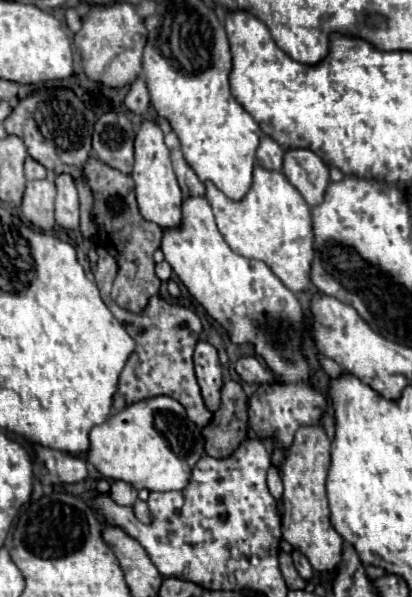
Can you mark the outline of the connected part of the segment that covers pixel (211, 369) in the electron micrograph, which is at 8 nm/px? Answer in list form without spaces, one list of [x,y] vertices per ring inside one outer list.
[[[198,342],[194,350],[194,370],[198,386],[202,390],[204,404],[210,412],[216,412],[220,406],[220,388],[222,388],[222,366],[218,352],[210,342]]]

